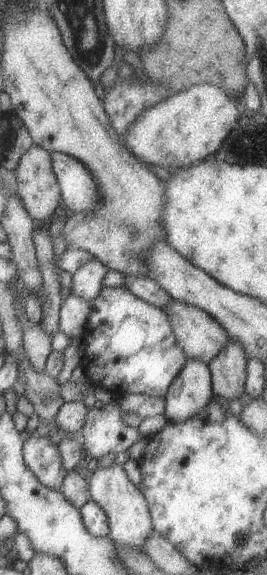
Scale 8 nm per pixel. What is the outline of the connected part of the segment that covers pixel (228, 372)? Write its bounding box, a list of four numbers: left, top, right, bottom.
[206,340,246,400]

